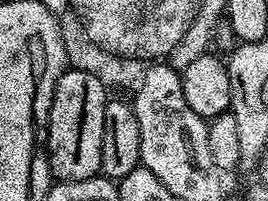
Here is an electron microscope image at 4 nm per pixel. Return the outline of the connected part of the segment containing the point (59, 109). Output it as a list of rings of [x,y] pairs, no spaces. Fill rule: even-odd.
[[[69,67],[54,86],[48,122],[48,166],[60,182],[82,182],[101,175],[102,118],[110,96],[94,74]]]

